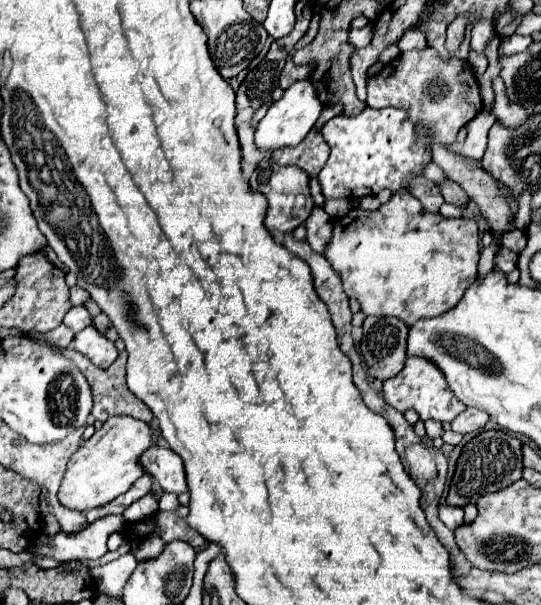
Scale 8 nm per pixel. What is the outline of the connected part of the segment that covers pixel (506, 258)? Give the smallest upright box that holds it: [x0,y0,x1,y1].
[495,246,517,274]

